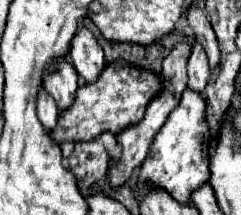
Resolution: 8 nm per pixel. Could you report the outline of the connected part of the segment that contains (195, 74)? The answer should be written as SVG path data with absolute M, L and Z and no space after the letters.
M196 42L192 48L192 54L188 58L188 88L202 92L208 84L208 78L210 78L208 58L204 54L204 48Z

